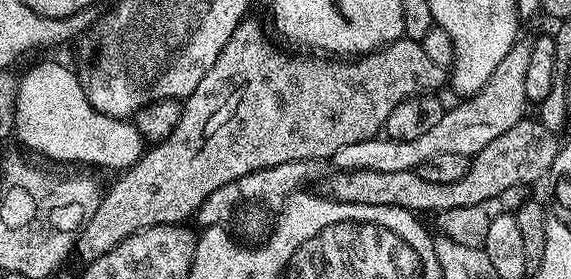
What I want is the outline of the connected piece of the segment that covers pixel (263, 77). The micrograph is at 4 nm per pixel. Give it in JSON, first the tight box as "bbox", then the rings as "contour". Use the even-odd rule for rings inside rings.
{"bbox":[76,18,448,262],"contour":[[[243,18],[236,26],[232,38],[228,38],[228,46],[224,46],[224,50],[220,50],[220,58],[216,58],[216,66],[212,66],[212,70],[208,70],[208,74],[204,74],[204,78],[200,78],[200,86],[196,86],[196,90],[192,90],[192,94],[186,97],[180,114],[180,122],[176,122],[176,130],[172,130],[172,134],[168,134],[166,140],[147,147],[139,160],[128,170],[123,171],[117,177],[119,180],[103,195],[100,206],[96,206],[96,214],[86,223],[86,227],[82,229],[78,237],[76,252],[77,255],[83,256],[83,261],[89,262],[108,254],[108,250],[112,250],[112,246],[124,242],[124,238],[145,228],[186,222],[189,216],[191,219],[197,213],[204,198],[208,198],[208,194],[212,194],[212,190],[220,190],[220,186],[228,186],[228,182],[236,182],[236,178],[244,178],[244,174],[252,174],[256,170],[280,166],[284,162],[293,160],[329,160],[330,156],[336,154],[336,150],[342,149],[343,146],[352,146],[352,142],[361,140],[375,139],[385,129],[388,114],[392,114],[392,110],[396,110],[396,106],[400,102],[413,96],[437,93],[439,91],[437,88],[441,84],[445,85],[448,80],[447,69],[436,66],[436,62],[430,61],[428,54],[424,54],[421,43],[416,40],[407,38],[393,40],[385,48],[377,52],[370,52],[366,56],[359,56],[353,62],[346,58],[323,58],[318,54],[307,55],[310,56],[307,60],[293,60],[290,56],[277,56],[266,45],[266,36],[262,33],[261,26],[250,19]]]}

